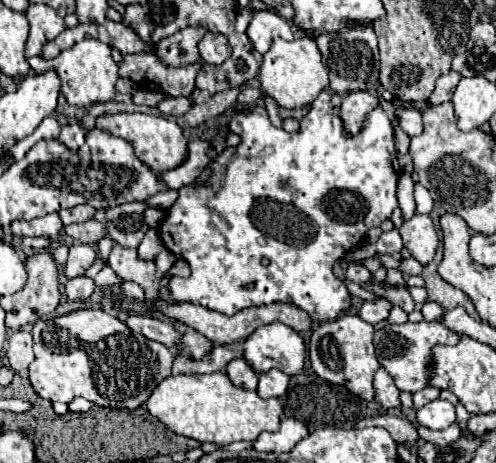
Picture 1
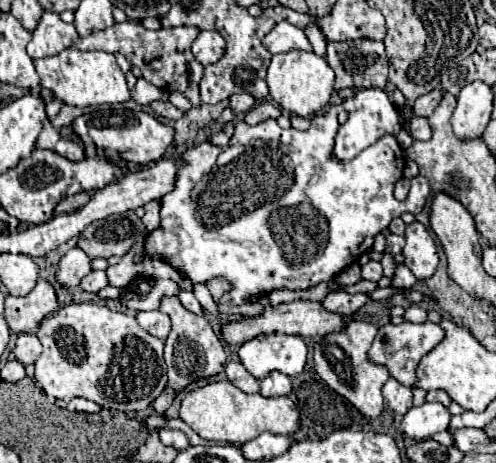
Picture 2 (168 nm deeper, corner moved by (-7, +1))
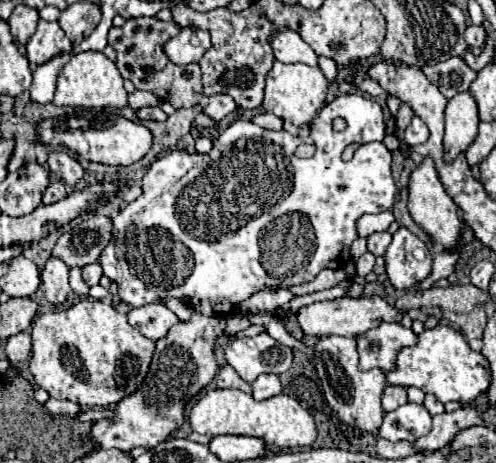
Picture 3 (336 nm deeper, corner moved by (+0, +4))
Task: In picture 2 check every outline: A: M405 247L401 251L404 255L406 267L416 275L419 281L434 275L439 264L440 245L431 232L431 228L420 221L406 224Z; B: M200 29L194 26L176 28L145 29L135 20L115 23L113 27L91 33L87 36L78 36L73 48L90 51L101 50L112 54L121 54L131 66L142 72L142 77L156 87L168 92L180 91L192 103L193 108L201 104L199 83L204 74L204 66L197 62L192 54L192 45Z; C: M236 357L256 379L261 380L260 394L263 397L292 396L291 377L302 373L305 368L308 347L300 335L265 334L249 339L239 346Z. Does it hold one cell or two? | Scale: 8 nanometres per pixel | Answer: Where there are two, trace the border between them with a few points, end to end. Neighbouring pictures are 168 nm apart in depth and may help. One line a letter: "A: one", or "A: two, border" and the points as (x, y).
A: one
B: one
C: two, border (290, 377), (279, 370), (272, 370), (261, 380)

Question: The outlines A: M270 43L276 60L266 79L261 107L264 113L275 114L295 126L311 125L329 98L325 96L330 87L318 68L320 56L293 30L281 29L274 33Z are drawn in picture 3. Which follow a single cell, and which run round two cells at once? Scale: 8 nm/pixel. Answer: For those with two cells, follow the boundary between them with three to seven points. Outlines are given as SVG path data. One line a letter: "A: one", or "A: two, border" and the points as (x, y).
A: two, border (276, 59), (285, 63), (301, 62), (317, 67)

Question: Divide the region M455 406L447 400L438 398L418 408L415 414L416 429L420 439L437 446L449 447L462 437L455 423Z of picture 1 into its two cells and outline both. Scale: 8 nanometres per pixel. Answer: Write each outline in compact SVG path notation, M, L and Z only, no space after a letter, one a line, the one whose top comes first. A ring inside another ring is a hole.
M438 398L418 408L415 414L416 426L430 428L430 430L443 430L455 423L455 406L447 400Z
M457 423L449 425L443 430L430 430L430 428L416 427L420 439L424 442L430 442L437 446L449 447L450 444L456 443L462 437L462 432Z

